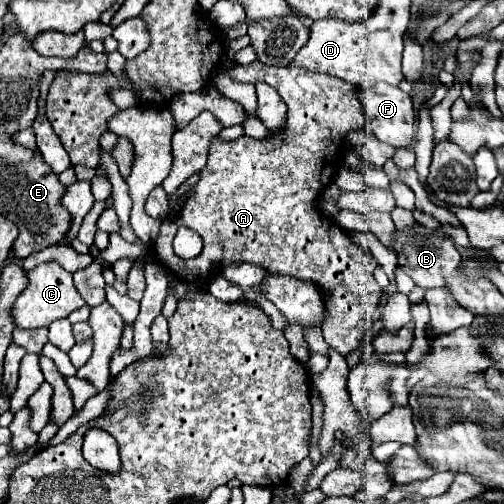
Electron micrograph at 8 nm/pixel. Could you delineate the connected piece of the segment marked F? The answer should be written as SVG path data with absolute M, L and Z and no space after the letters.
M375 84L367 90L357 90L357 98L363 106L365 118L367 118L367 130L381 142L391 144L395 148L409 148L415 140L415 110L413 110L413 102L411 96L405 94L401 88L397 86L387 86L387 84Z

